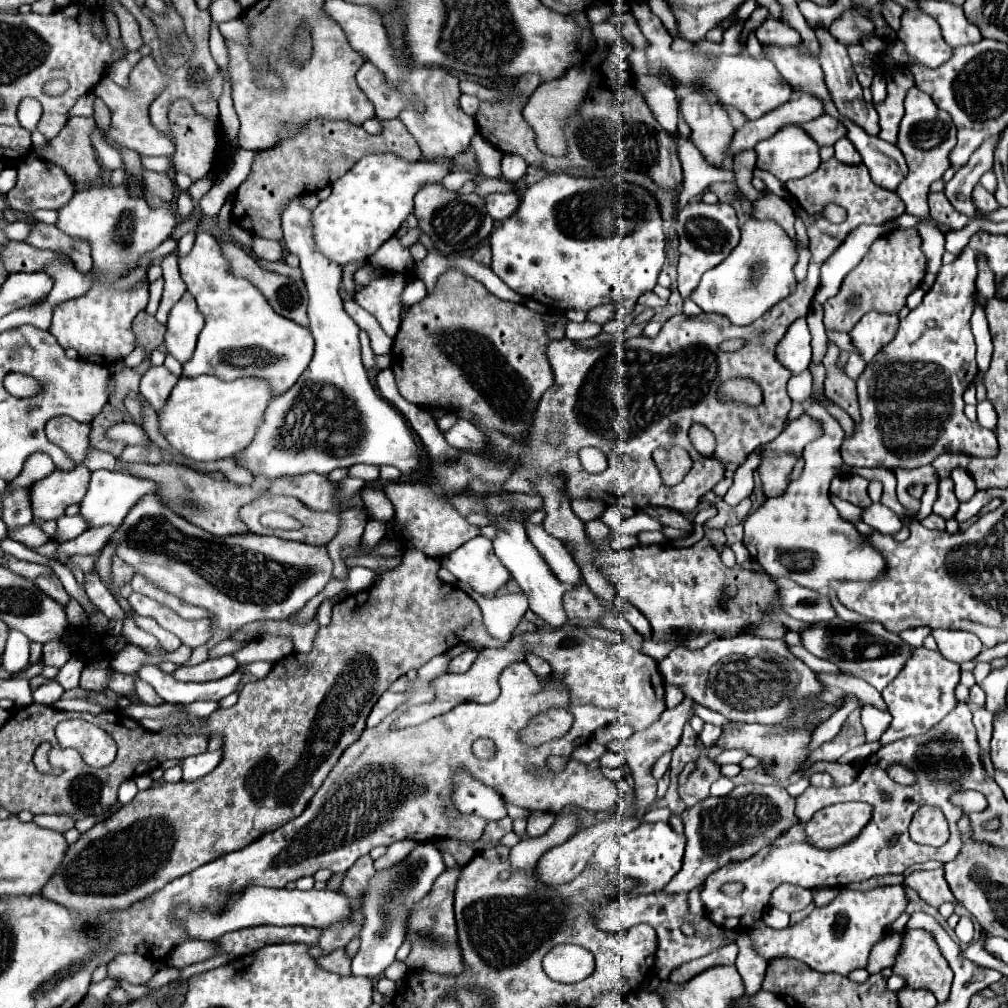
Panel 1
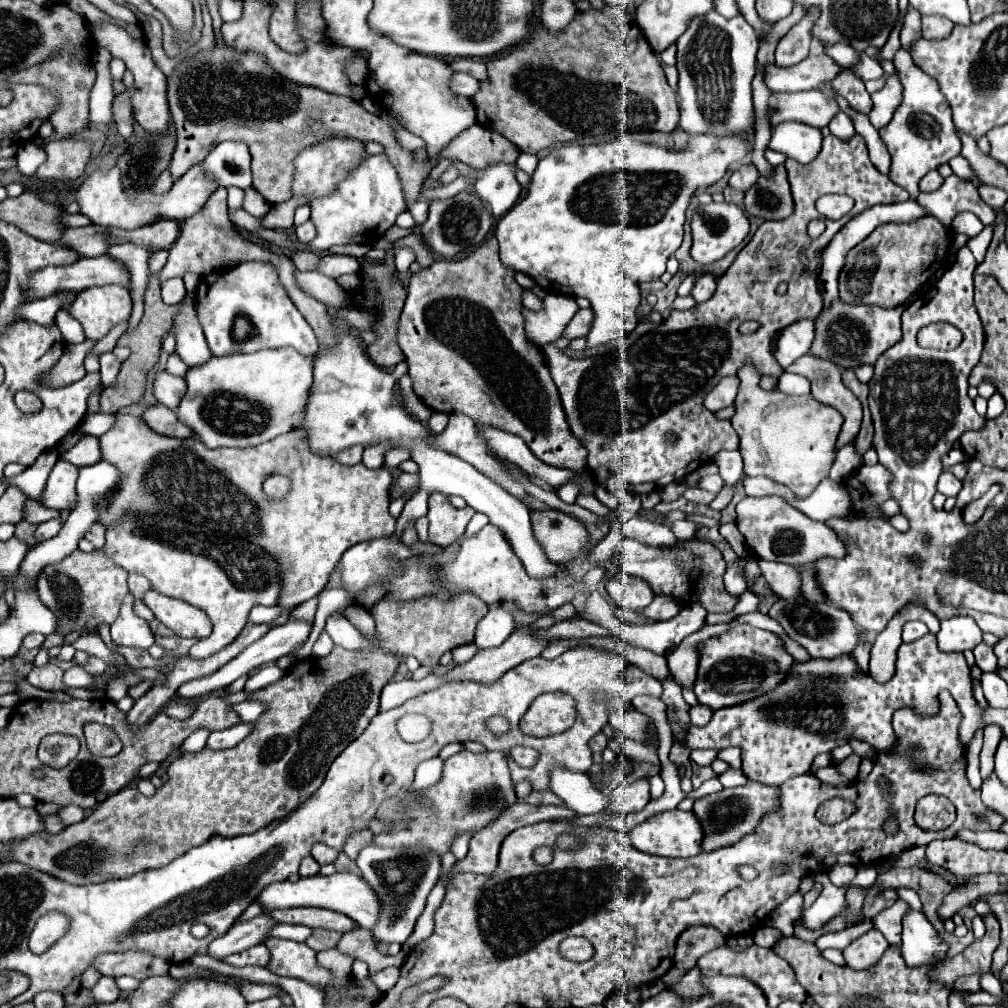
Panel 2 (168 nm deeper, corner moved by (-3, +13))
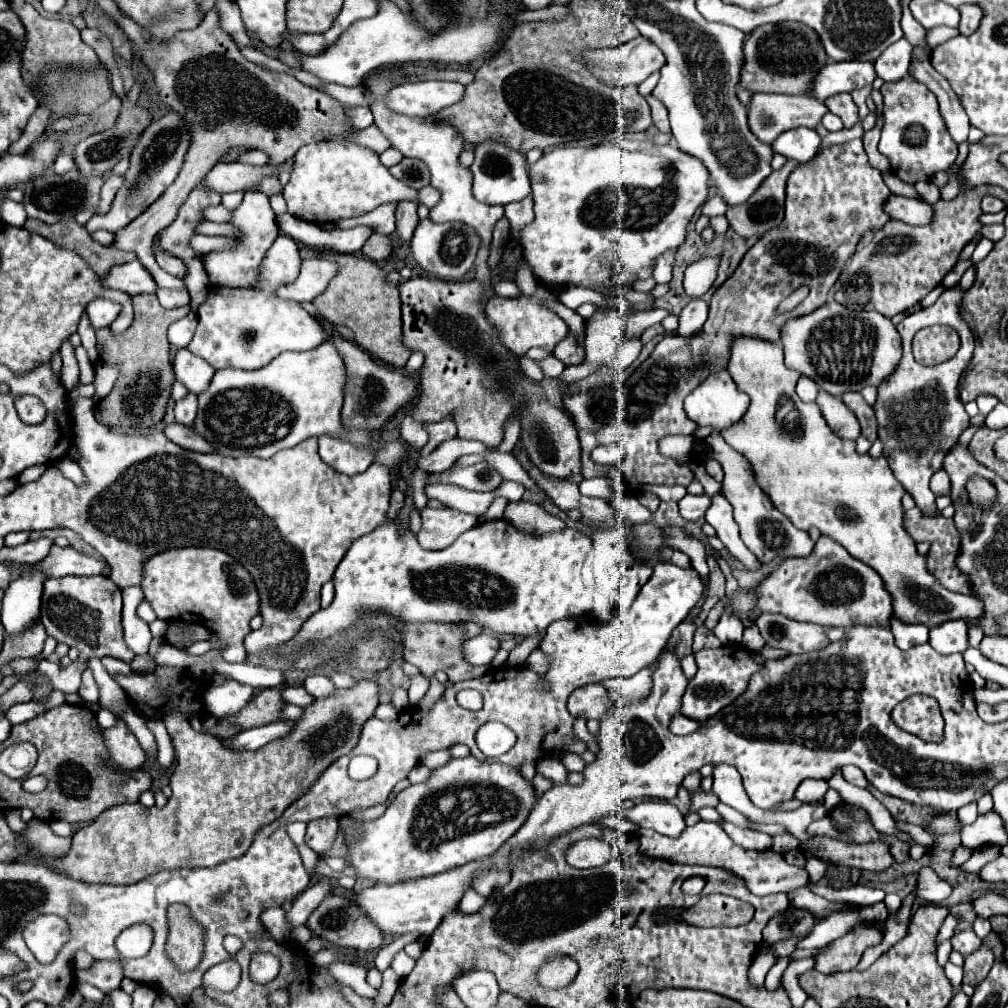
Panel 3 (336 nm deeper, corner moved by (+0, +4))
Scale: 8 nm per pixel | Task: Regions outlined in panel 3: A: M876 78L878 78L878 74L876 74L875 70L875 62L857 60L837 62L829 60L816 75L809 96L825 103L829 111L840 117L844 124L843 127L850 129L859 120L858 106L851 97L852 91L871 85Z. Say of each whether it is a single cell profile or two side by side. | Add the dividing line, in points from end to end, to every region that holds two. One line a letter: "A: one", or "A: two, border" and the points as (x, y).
A: two, border (851, 93), (838, 92), (829, 96), (823, 102)

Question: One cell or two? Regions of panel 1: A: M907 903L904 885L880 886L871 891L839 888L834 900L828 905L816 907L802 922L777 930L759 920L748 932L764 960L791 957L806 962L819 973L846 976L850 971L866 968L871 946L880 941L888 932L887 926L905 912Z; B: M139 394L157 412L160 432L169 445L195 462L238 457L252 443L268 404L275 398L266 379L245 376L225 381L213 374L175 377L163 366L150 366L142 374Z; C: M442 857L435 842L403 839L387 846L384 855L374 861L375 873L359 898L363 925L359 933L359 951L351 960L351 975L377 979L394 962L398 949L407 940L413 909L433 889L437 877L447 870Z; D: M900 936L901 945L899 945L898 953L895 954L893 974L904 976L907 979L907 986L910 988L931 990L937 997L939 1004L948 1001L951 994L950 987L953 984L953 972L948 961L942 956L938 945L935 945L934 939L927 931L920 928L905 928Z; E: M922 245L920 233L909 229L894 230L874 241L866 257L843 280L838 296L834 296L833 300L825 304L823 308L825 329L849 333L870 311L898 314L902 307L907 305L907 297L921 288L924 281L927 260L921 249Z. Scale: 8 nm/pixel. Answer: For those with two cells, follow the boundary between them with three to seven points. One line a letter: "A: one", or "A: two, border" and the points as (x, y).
A: one
B: two, border (179, 377), (173, 385), (169, 397), (158, 412)
C: two, border (417, 842), (401, 860), (387, 867), (375, 870)
D: one
E: one

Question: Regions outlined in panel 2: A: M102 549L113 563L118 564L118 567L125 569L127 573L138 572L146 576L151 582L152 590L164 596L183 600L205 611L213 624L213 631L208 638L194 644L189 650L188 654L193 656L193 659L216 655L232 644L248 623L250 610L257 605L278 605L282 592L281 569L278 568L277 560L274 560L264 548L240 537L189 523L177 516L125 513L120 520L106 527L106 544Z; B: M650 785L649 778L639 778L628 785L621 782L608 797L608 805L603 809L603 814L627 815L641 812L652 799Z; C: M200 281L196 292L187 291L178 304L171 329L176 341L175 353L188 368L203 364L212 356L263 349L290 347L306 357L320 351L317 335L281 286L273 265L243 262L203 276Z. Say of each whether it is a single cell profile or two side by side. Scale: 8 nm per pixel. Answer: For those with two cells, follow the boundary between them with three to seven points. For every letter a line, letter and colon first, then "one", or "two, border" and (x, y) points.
A: one
B: one
C: two, border (196, 292), (197, 318), (205, 343), (212, 355)

